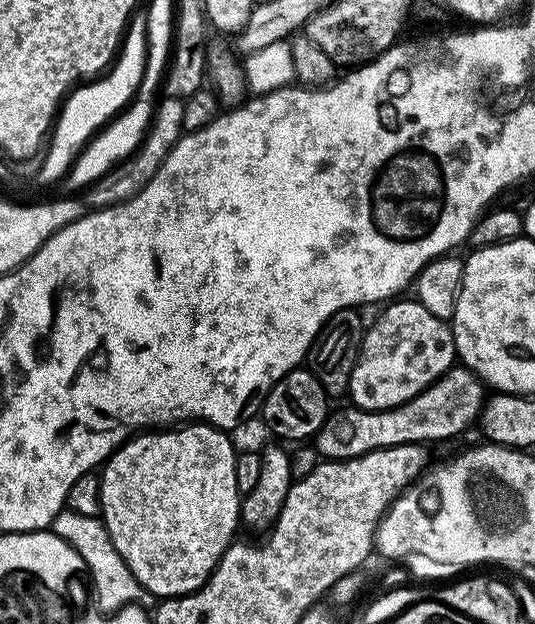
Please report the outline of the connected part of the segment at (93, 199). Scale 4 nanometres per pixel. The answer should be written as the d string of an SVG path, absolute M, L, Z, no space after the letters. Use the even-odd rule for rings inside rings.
M165 96L156 101L151 123L141 143L137 145L137 151L124 161L123 167L116 173L118 176L114 180L109 180L110 178L94 180L84 189L83 200L90 209L110 208L127 202L135 194L139 194L139 190L143 190L147 186L147 182L151 182L151 178L155 178L159 166L163 166L167 154L171 154L171 150L183 135L181 127L183 126L184 105L185 101L176 100L174 96Z

